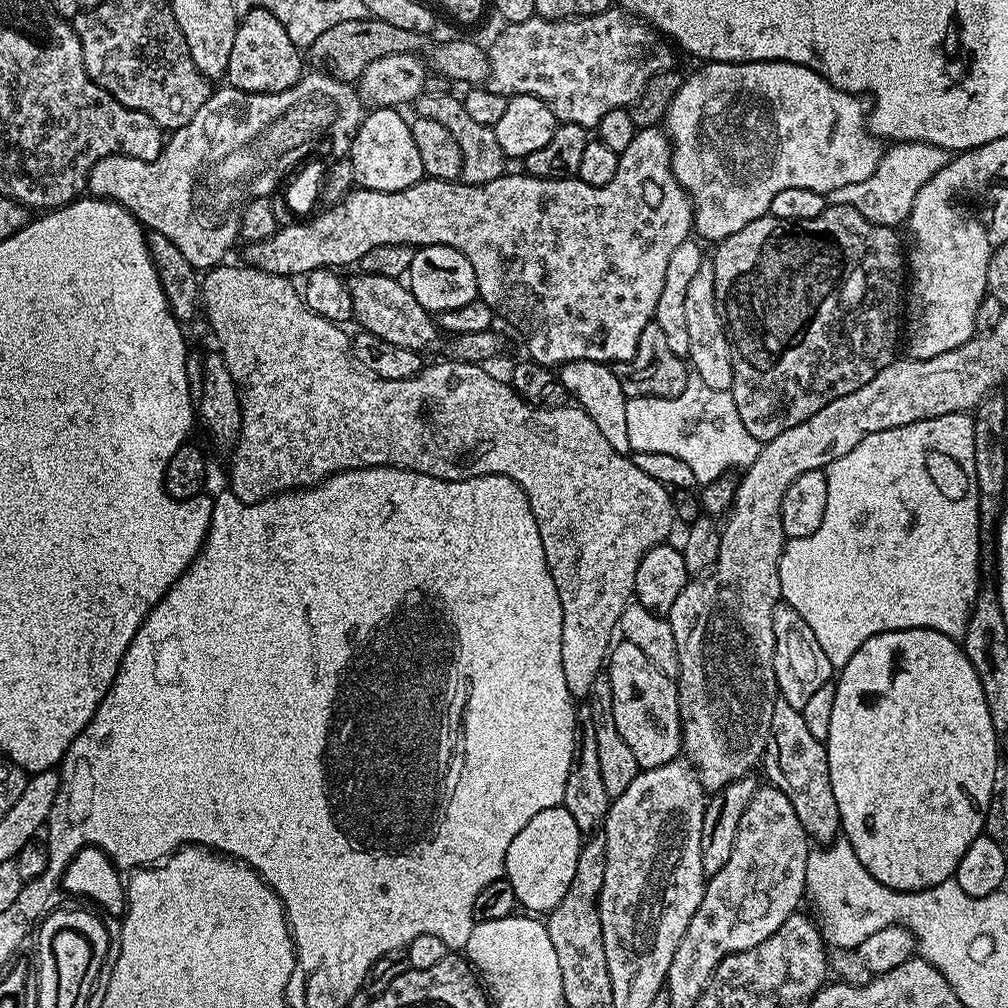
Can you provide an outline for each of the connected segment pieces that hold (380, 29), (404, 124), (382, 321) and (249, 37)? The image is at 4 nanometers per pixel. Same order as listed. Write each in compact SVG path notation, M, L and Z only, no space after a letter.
M366 19L354 22L338 22L338 26L330 26L306 49L306 60L315 71L332 76L345 82L359 81L362 70L370 66L370 62L378 58L386 58L386 54L419 53L426 40L425 33L414 30L402 30L399 26L390 26L390 22Z
M373 108L361 119L360 129L350 145L352 169L359 187L393 192L406 190L425 179L411 123L400 114L395 108Z
M357 271L356 276L347 277L348 289L350 290L350 302L354 302L352 315L355 323L360 323L359 327L365 332L374 334L386 342L394 342L394 346L406 346L406 350L414 350L423 353L424 348L428 348L438 337L438 324L433 313L428 312L414 298L414 294L408 288L407 283L401 282L397 278L382 278L382 274L370 274L369 272Z
M249 8L239 17L234 46L230 50L227 83L243 92L281 92L290 90L305 75L306 60L301 49L290 42L290 34L270 10Z

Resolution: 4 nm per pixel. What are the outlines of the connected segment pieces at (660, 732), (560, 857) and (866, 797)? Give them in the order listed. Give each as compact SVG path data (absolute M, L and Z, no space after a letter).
M621 639L611 645L606 657L606 675L614 693L614 723L641 770L662 767L682 752L682 726L676 680L662 674L634 642Z
M561 806L534 814L534 818L514 834L510 850L506 850L504 876L513 887L517 904L524 906L529 914L547 914L555 910L558 902L566 898L570 882L574 882L581 847L582 834L570 810Z
M907 628L883 632L858 646L854 658L839 669L835 685L834 711L830 714L830 734L826 747L830 786L834 790L834 802L838 802L843 839L848 840L854 854L858 854L858 862L862 862L868 873L887 888L899 892L921 892L953 879L958 862L962 862L962 854L966 854L970 842L977 840L984 831L987 808L998 788L998 733L994 730L994 722L990 722L990 706L986 706L986 694L982 694L982 682L978 682L978 674L974 666L970 666L970 658L966 658L963 647L953 637L938 630Z

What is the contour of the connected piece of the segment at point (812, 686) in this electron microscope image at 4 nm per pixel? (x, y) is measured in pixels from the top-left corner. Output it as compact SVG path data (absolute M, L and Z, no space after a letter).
M783 602L776 605L772 615L774 624L774 674L779 699L790 702L790 706L803 710L810 697L819 690L823 684L833 679L834 669L830 658L826 658L822 646L818 646L818 638L814 638L814 630L806 626L806 618L798 614Z

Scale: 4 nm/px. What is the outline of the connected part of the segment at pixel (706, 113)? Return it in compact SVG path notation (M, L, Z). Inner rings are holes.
M767 60L766 62L746 62L745 64L713 64L711 62L700 66L697 72L685 75L680 81L678 94L670 102L668 112L665 114L662 127L668 134L668 142L672 145L672 173L674 178L688 192L692 199L692 227L695 235L701 241L712 240L719 242L730 238L730 234L738 234L742 226L750 226L760 216L769 215L768 207L774 202L774 197L781 190L814 190L827 194L840 186L853 185L865 181L874 173L882 157L882 144L877 136L868 128L868 113L859 95L844 92L835 88L828 80L824 80L814 70L801 64L791 64L781 60Z

